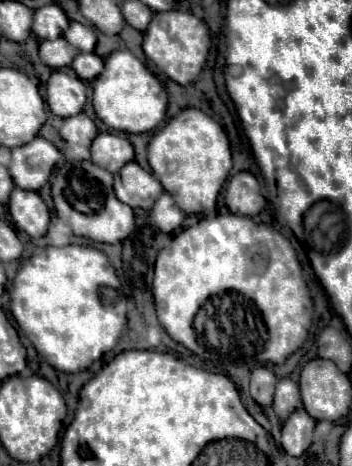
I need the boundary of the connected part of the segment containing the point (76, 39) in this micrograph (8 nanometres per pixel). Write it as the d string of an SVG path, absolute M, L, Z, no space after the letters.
M75 21L67 29L67 33L63 33L63 37L67 41L71 41L71 45L75 45L83 53L91 53L95 49L95 43L97 43L95 31L91 27L85 27L85 25L75 23Z

